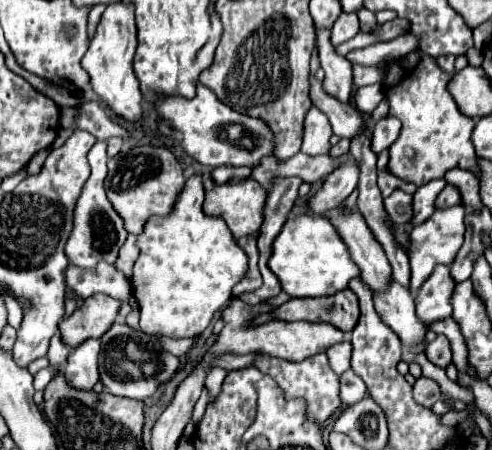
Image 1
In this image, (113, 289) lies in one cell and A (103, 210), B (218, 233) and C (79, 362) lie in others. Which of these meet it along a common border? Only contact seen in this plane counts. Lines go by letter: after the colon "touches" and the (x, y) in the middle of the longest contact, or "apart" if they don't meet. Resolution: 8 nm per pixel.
A: touches (94, 267)
B: touches (131, 285)
C: apart

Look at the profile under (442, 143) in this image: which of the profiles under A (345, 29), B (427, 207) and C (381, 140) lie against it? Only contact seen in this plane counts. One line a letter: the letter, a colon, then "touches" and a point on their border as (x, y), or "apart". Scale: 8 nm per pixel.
A: apart
B: touches (431, 180)
C: touches (399, 130)

